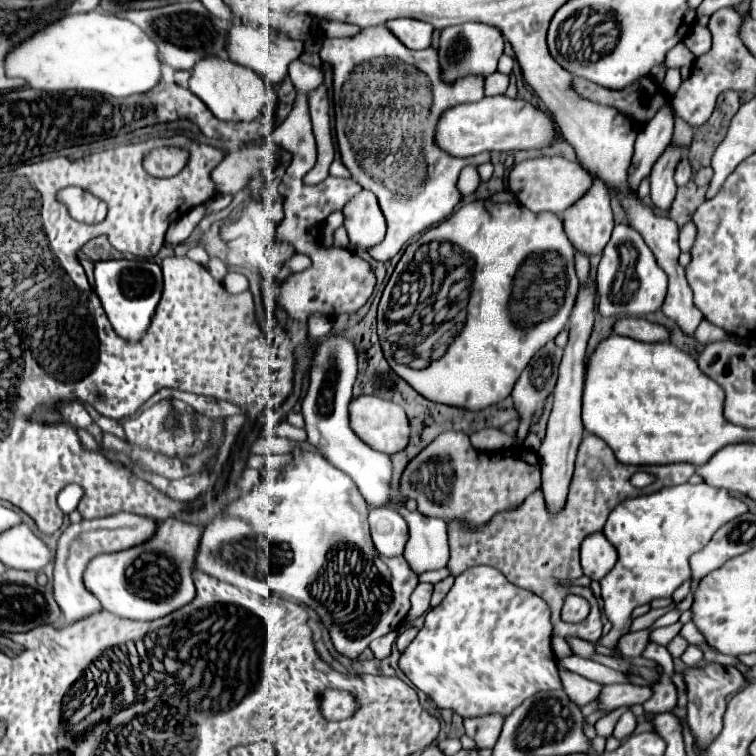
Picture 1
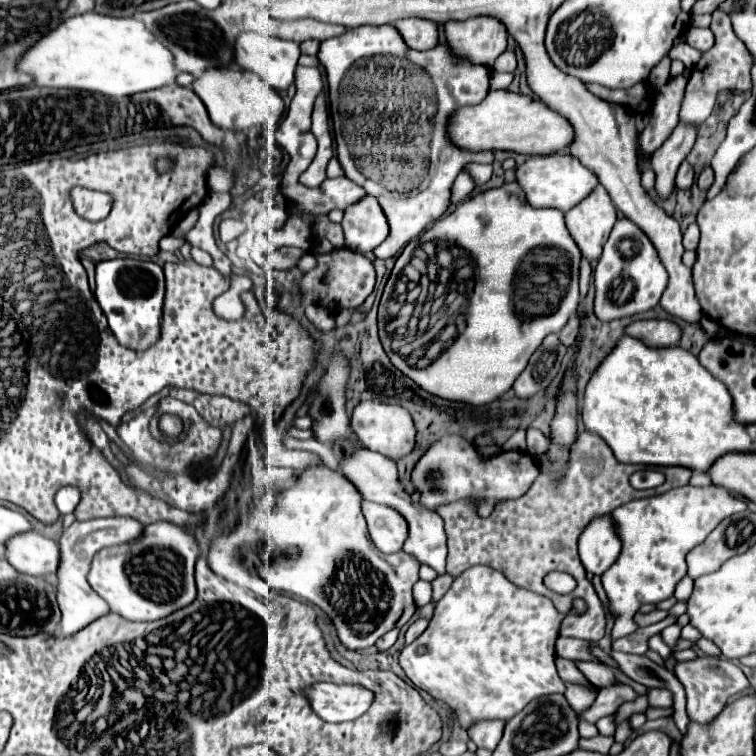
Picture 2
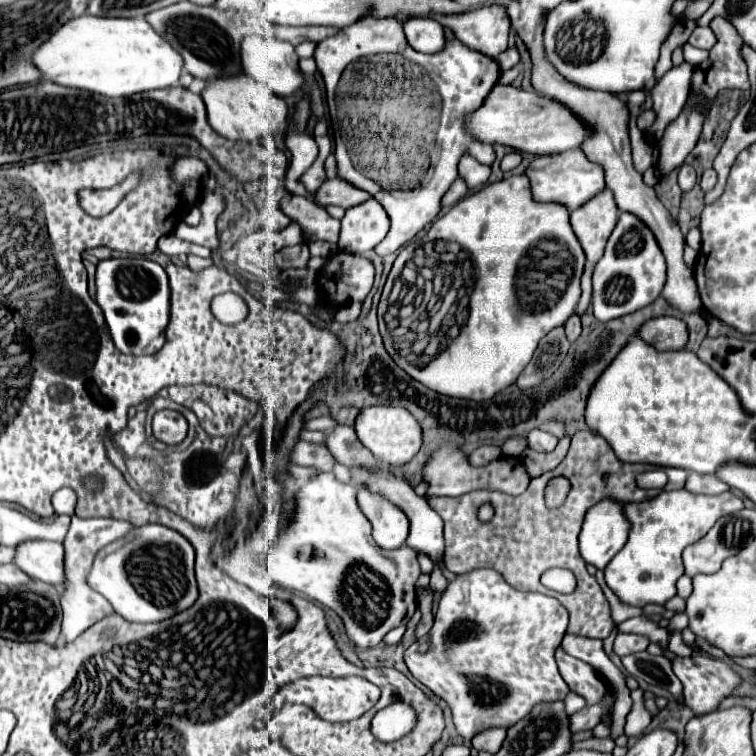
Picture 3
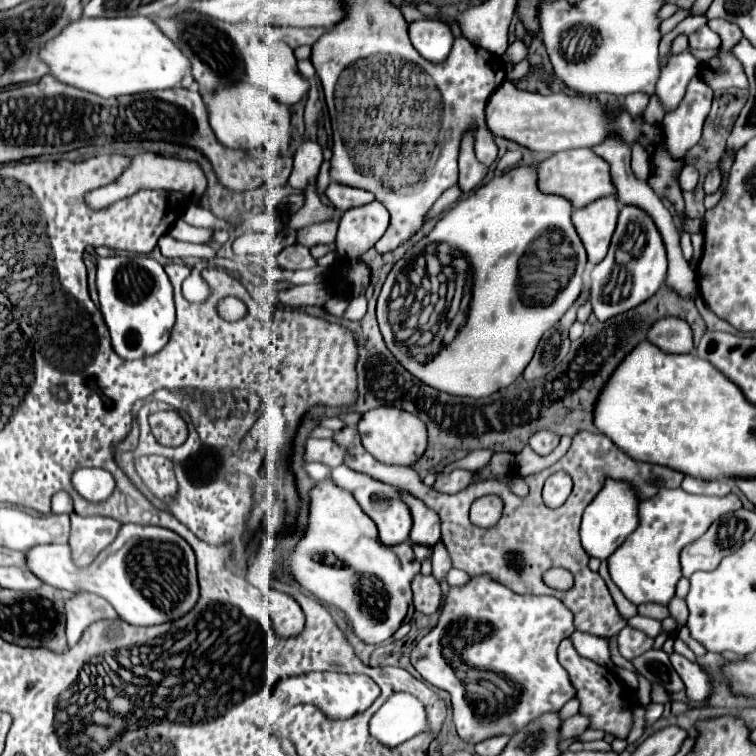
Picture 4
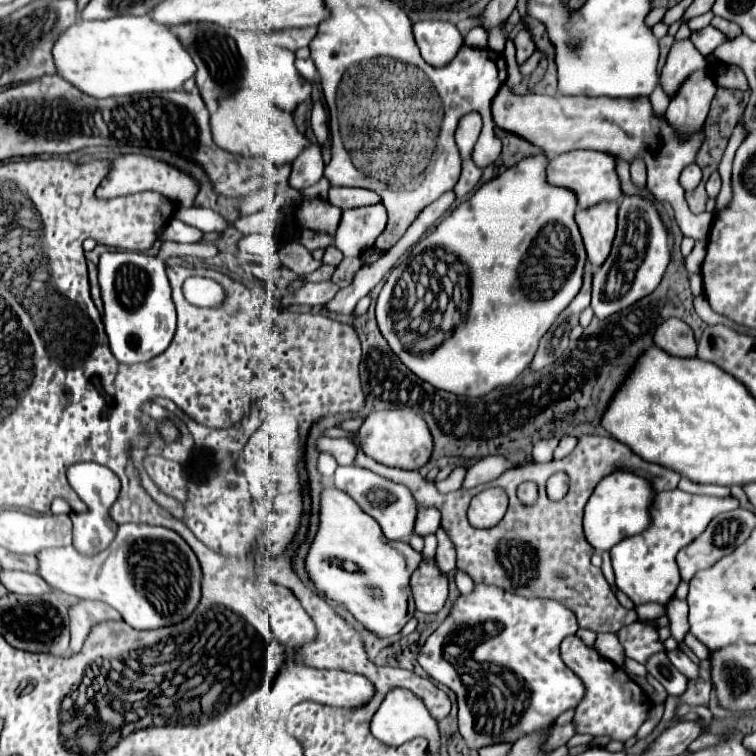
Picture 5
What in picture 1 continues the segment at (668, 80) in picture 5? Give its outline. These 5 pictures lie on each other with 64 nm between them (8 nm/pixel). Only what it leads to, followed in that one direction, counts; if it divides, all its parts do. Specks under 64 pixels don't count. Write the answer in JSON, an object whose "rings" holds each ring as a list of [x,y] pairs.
{"rings":[[[664,106],[640,132],[634,144],[634,156],[628,170],[628,188],[634,194],[644,178],[650,176],[652,166],[668,148],[674,132],[672,106]]]}

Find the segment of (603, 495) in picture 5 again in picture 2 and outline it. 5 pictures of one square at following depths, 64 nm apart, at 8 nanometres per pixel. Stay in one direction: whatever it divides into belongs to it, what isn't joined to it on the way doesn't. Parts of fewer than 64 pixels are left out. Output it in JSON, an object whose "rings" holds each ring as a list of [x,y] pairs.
{"rings":[[[610,516],[592,520],[592,524],[588,524],[578,542],[580,560],[586,572],[594,576],[602,576],[616,562],[622,548],[620,540],[614,536],[614,524],[610,522]]]}

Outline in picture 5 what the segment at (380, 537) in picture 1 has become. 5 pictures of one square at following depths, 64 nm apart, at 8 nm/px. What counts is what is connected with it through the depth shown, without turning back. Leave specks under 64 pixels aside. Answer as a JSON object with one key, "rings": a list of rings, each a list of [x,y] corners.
{"rings":[[[338,466],[334,484],[336,488],[348,492],[358,502],[358,506],[380,524],[386,540],[394,542],[394,540],[408,538],[412,534],[418,504],[416,500],[412,500],[412,494],[400,484],[392,484],[392,480],[384,480],[382,476],[376,476],[374,472],[368,472],[358,466]]]}

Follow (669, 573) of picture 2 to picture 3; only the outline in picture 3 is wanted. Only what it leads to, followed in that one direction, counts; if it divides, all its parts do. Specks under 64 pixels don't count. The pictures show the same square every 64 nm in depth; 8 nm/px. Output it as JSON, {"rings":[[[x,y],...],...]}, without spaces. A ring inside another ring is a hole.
{"rings":[[[686,488],[662,492],[656,498],[644,502],[626,504],[624,516],[630,522],[628,542],[604,570],[606,584],[622,604],[638,608],[646,604],[666,604],[672,596],[676,596],[676,580],[684,574],[682,550],[698,542],[716,524],[718,518],[742,508],[744,502],[732,492],[708,496],[692,494]],[[652,564],[658,564],[658,568]]]}

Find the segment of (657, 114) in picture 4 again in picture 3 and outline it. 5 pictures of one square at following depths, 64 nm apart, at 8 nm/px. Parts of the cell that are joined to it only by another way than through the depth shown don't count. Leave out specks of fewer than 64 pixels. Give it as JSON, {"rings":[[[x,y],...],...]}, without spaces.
{"rings":[[[644,110],[644,112],[640,112],[640,114],[638,114],[636,124],[638,124],[638,128],[640,128],[642,132],[646,132],[646,130],[654,124],[654,120],[656,120],[656,114],[654,114],[652,110]]]}

